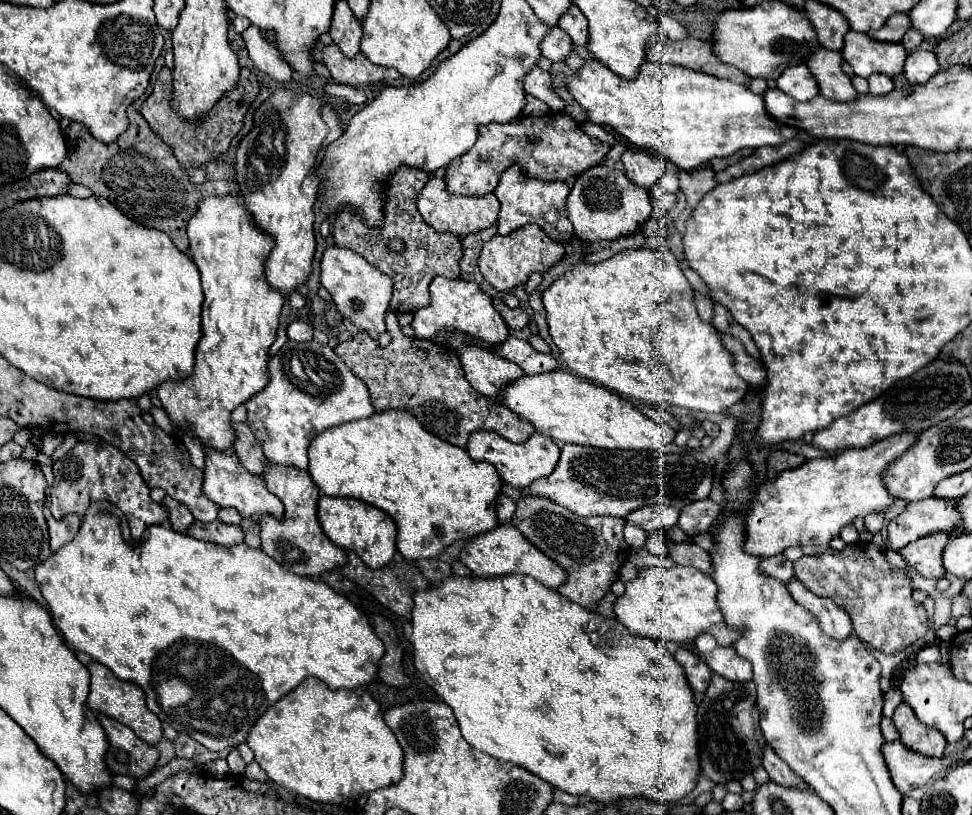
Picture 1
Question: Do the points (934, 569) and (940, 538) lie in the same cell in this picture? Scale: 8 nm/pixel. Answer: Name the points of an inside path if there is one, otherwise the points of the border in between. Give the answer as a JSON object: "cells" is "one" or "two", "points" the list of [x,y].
{"cells":"one","points":[[934,554]]}

